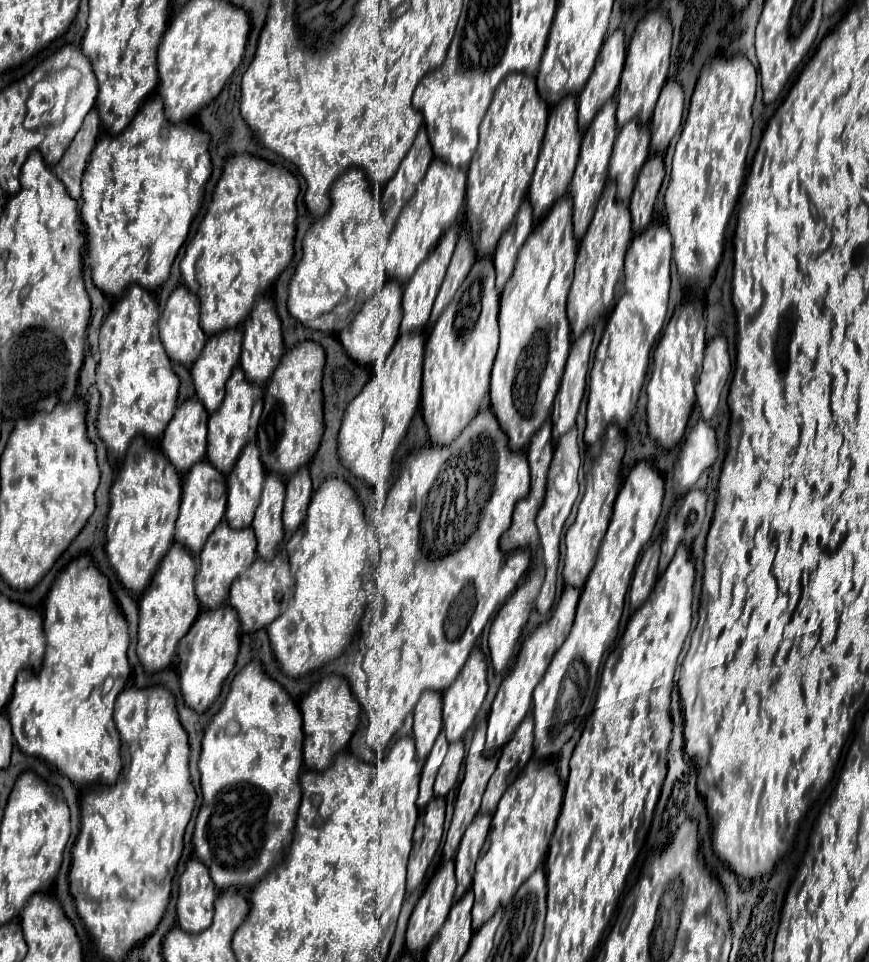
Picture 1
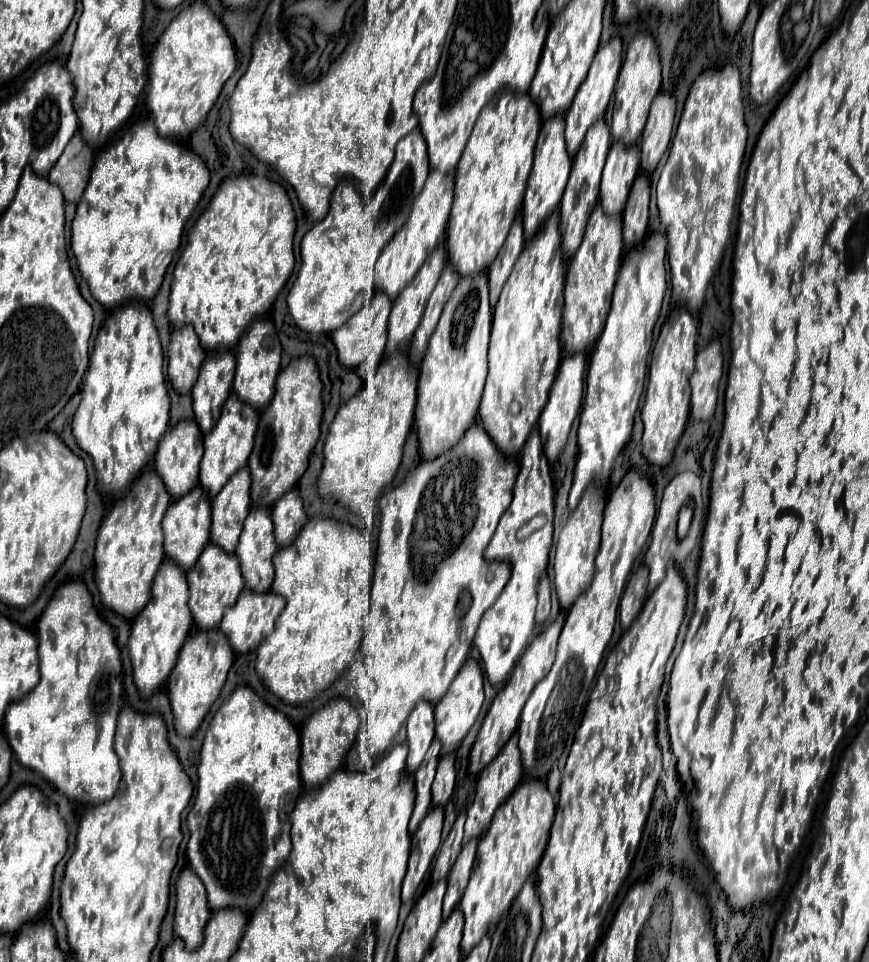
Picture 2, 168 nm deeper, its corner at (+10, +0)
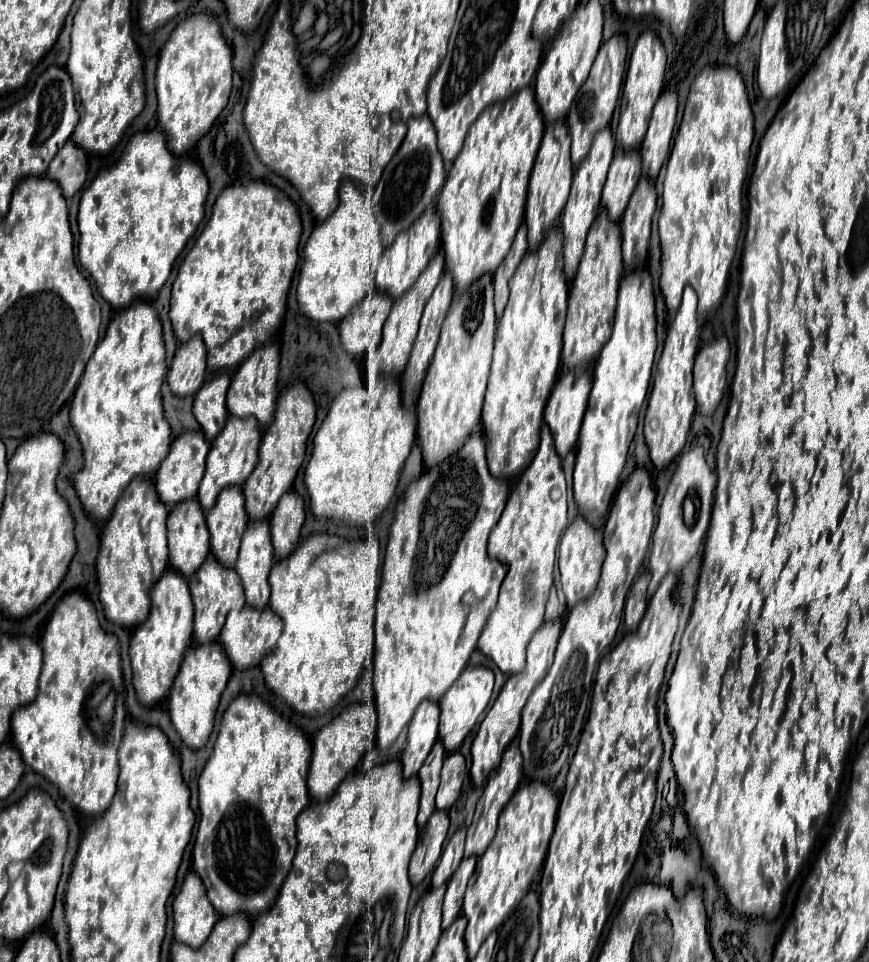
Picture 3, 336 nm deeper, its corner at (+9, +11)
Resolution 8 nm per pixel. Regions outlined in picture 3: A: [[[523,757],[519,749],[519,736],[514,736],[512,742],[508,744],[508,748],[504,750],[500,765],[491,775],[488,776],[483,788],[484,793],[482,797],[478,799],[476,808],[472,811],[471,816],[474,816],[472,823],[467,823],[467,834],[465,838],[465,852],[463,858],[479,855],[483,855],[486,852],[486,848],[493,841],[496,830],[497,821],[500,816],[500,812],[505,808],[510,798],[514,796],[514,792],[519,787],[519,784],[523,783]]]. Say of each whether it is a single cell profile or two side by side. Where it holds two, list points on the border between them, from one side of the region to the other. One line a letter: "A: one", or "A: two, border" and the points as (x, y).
A: one

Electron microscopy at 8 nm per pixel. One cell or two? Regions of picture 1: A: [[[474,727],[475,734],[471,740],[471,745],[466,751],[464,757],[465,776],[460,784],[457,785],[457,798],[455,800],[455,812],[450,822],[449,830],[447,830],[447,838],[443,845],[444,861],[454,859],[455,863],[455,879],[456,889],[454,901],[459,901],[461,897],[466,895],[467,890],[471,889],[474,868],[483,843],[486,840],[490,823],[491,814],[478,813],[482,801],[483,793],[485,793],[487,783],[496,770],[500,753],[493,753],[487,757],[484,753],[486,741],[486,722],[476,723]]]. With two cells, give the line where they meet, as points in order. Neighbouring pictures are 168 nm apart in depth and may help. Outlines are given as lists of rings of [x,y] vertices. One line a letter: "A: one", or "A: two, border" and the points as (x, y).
A: two, border (478, 813), (464, 829), (454, 858)

